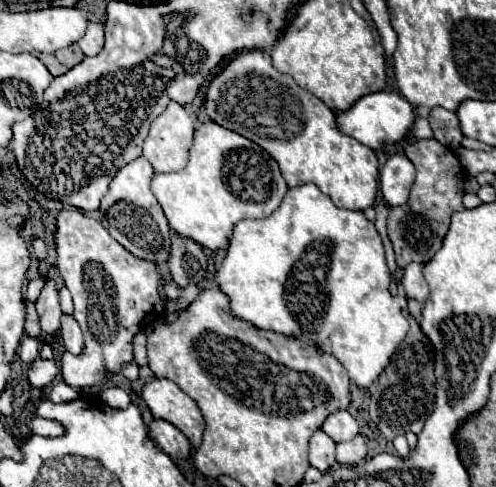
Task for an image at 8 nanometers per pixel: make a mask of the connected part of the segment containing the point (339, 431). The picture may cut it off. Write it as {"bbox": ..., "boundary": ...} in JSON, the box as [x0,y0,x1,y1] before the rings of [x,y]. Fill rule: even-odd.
{"bbox":[321,411,359,443],"boundary":[[[335,411],[331,413],[325,423],[321,425],[321,429],[335,441],[335,443],[341,443],[341,441],[349,441],[353,439],[357,433],[359,433],[359,425],[355,421],[353,415],[349,415],[347,411]]]}

